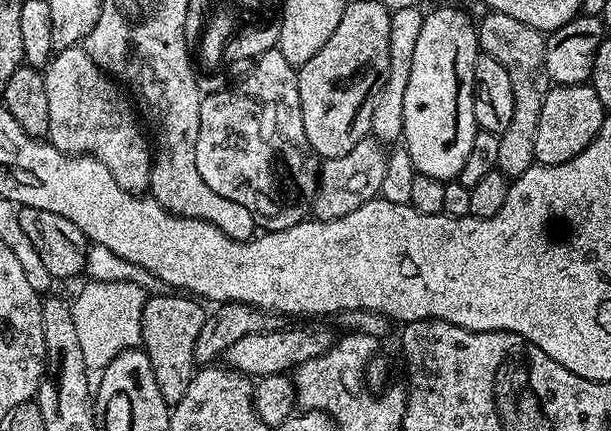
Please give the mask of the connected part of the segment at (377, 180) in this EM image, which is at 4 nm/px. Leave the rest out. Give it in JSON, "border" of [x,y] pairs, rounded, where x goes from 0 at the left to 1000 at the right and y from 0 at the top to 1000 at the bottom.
{"border":[[[612,320],[592,323],[571,355],[530,376],[519,397],[519,432],[512,464],[517,510],[556,508],[578,485],[591,485],[604,464],[615,459],[624,439],[624,411],[630,411],[635,353]]]}

